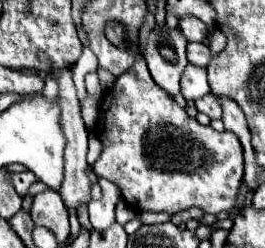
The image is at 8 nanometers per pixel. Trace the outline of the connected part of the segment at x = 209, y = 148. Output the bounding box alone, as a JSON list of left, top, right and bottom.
[93,50,243,214]

